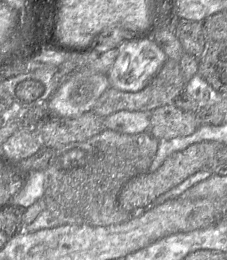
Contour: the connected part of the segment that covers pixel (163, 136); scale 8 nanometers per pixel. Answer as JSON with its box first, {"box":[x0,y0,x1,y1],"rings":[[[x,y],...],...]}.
{"box":[148,105,199,140],"rings":[[[164,105],[151,111],[148,132],[158,140],[169,140],[193,134],[199,127],[195,113],[173,105]]]}

